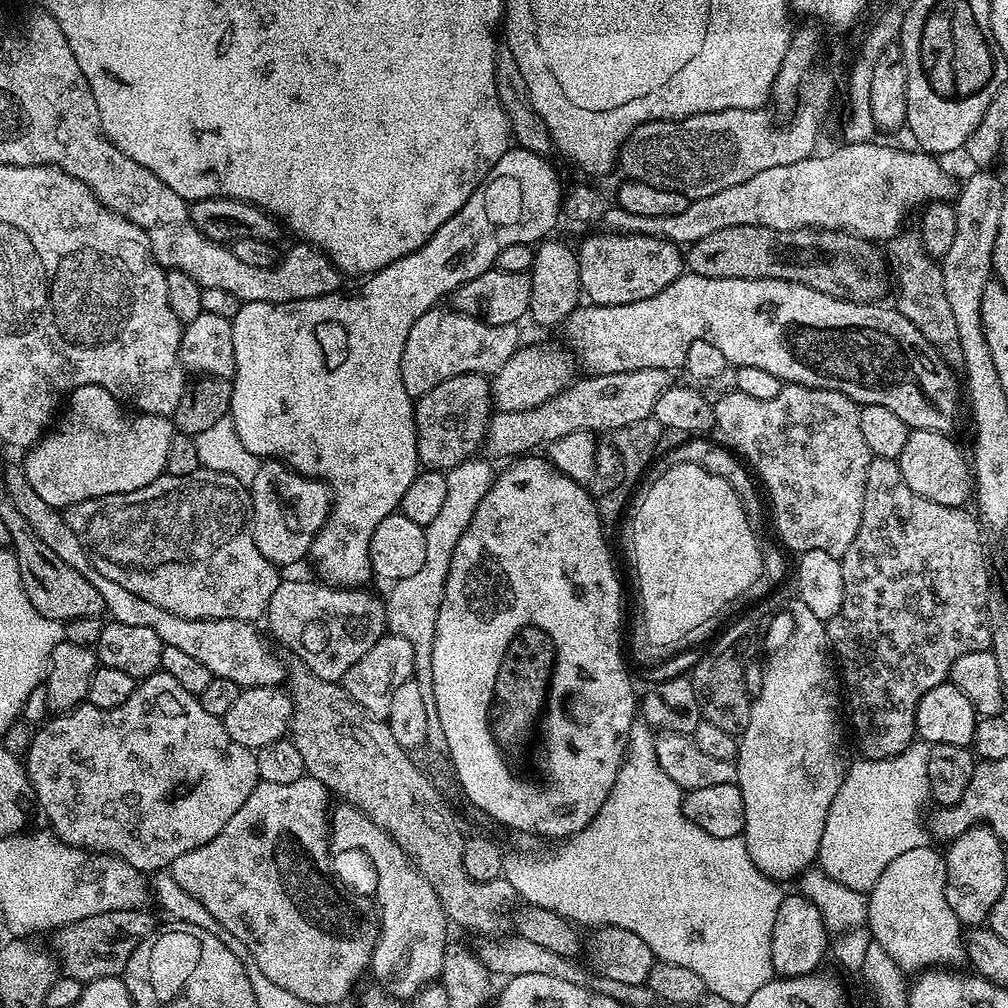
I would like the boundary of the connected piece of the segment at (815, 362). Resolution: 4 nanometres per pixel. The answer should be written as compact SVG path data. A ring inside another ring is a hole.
M688 272L682 274L666 290L646 298L642 302L630 302L629 304L594 304L589 303L588 308L578 306L564 321L562 331L568 341L567 347L574 353L575 359L581 365L584 364L592 374L605 376L611 372L629 372L630 370L642 370L643 368L666 368L677 370L689 363L690 355L688 351L692 348L695 340L705 340L708 344L713 344L717 348L719 355L727 363L741 368L742 366L758 366L768 373L774 374L784 384L801 384L811 388L825 388L841 392L863 406L873 404L874 406L886 406L886 410L891 410L893 414L898 414L902 422L906 422L909 429L921 428L922 430L934 430L945 434L951 433L952 427L956 424L956 419L960 416L960 400L962 404L962 384L954 377L953 369L948 367L948 363L938 354L938 350L917 328L910 323L907 318L896 311L895 307L879 308L881 305L876 302L857 302L855 300L841 300L839 296L827 296L825 292L819 292L813 288L808 288L804 284L793 284L791 280L743 280L742 278L702 278L698 274Z

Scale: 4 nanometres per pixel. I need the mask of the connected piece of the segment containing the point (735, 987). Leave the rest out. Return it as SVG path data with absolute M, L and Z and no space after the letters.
M636 722L629 730L624 763L621 764L618 770L618 778L614 782L606 802L598 810L596 817L581 832L571 837L570 842L561 843L559 848L558 852L552 852L549 856L531 856L528 852L511 851L505 855L503 879L512 883L517 897L524 904L533 904L539 908L557 912L559 916L564 916L577 926L596 924L592 926L630 930L634 934L638 934L638 938L642 938L642 942L646 942L646 946L650 946L653 957L657 961L674 966L686 966L686 970L694 970L694 974L698 974L698 978L702 978L705 989L711 995L726 998L726 1002L734 1002L737 1006L743 1006L755 992L762 990L766 978L773 975L770 942L774 930L774 918L778 914L778 906L782 899L781 885L757 868L756 863L750 858L748 847L743 838L740 836L714 838L714 834L706 834L706 830L694 826L690 822L690 818L686 818L684 792L667 776L666 770L662 770L662 766L658 766L656 736L653 729L649 728L647 724Z

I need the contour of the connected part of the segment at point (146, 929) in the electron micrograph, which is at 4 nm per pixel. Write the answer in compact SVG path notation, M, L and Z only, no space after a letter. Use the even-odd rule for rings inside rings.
M147 907L138 908L116 908L113 912L98 911L90 918L82 918L73 924L66 924L55 933L56 949L55 955L58 957L58 964L61 969L72 979L78 979L83 985L91 980L106 978L107 976L120 976L124 968L130 962L134 950L153 932L157 931L156 916L152 912L147 912Z

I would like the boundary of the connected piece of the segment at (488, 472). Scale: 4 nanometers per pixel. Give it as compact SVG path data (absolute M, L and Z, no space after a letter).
M473 458L464 460L458 466L447 469L446 498L442 502L434 522L430 522L424 529L426 540L425 562L419 571L408 578L402 578L391 585L392 593L386 596L384 609L388 619L387 631L398 638L406 638L414 650L414 679L418 682L418 690L422 700L429 706L434 705L434 630L438 622L438 610L444 597L444 583L450 566L450 558L458 538L470 524L478 502L486 498L494 479L494 471L487 464L487 459Z

